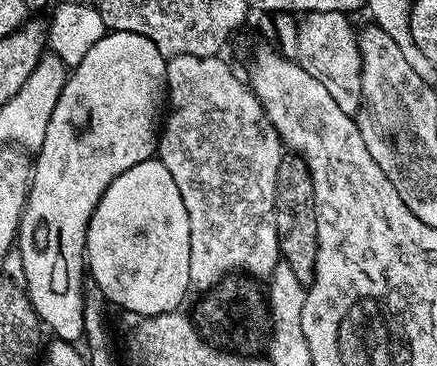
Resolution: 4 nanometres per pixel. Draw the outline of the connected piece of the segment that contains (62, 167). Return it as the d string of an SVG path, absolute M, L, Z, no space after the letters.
M107 31L103 37L92 47L88 47L88 55L80 59L80 63L73 66L72 72L66 78L64 91L60 91L60 99L56 99L56 107L52 111L52 119L48 119L48 127L44 135L44 143L36 150L36 160L32 165L32 176L30 178L30 193L26 197L26 206L22 212L22 218L18 224L18 236L16 238L16 257L22 260L22 277L26 296L29 297L36 315L41 319L43 326L50 329L55 338L78 343L84 337L84 286L88 281L88 266L86 264L86 232L90 226L92 215L96 211L98 201L108 191L116 178L128 167L136 167L136 163L144 163L151 160L158 152L158 139L160 136L160 122L163 120L164 102L167 100L166 91L166 63L167 58L162 52L144 35L136 35L132 31Z

